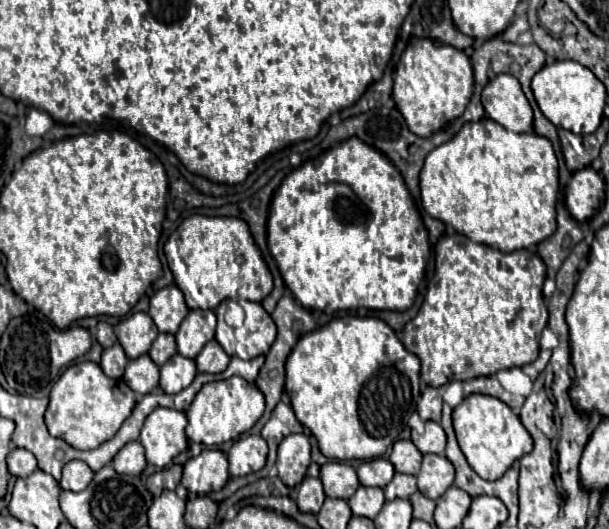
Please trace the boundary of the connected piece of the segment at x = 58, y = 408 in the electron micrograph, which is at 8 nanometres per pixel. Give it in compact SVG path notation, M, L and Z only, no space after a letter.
M78 362L68 366L52 386L46 424L52 436L66 440L78 450L90 450L98 448L120 430L134 410L134 404L136 394L124 380L108 378L96 362Z

